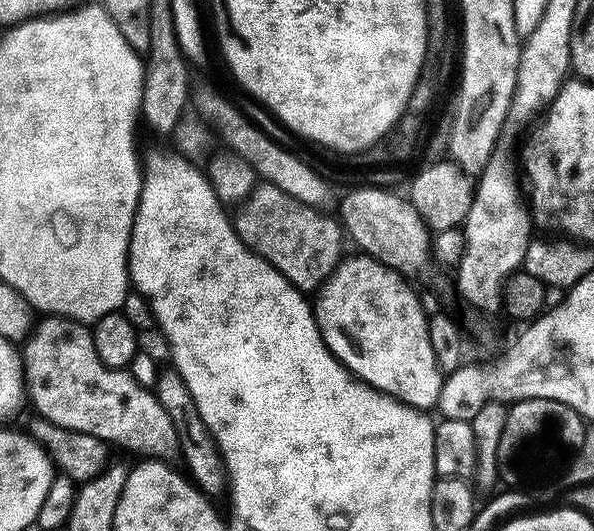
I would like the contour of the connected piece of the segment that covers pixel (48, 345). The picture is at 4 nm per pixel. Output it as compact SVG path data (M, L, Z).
M47 315L36 324L33 334L29 337L26 343L22 346L21 356L23 359L24 376L28 386L30 400L35 401L35 409L40 418L49 423L53 423L62 429L69 429L72 433L84 433L85 435L93 435L97 439L106 441L108 446L115 447L120 445L123 449L128 449L131 453L140 453L138 456L143 459L169 459L167 457L176 456L179 453L179 440L177 439L177 431L173 427L173 419L169 419L169 415L165 415L165 407L161 407L161 403L157 403L154 392L150 388L147 389L143 385L138 385L133 378L130 377L130 372L122 369L110 369L101 363L101 359L97 355L97 351L93 347L93 339L91 338L91 329L86 324L78 321L69 321L65 317L56 317Z

